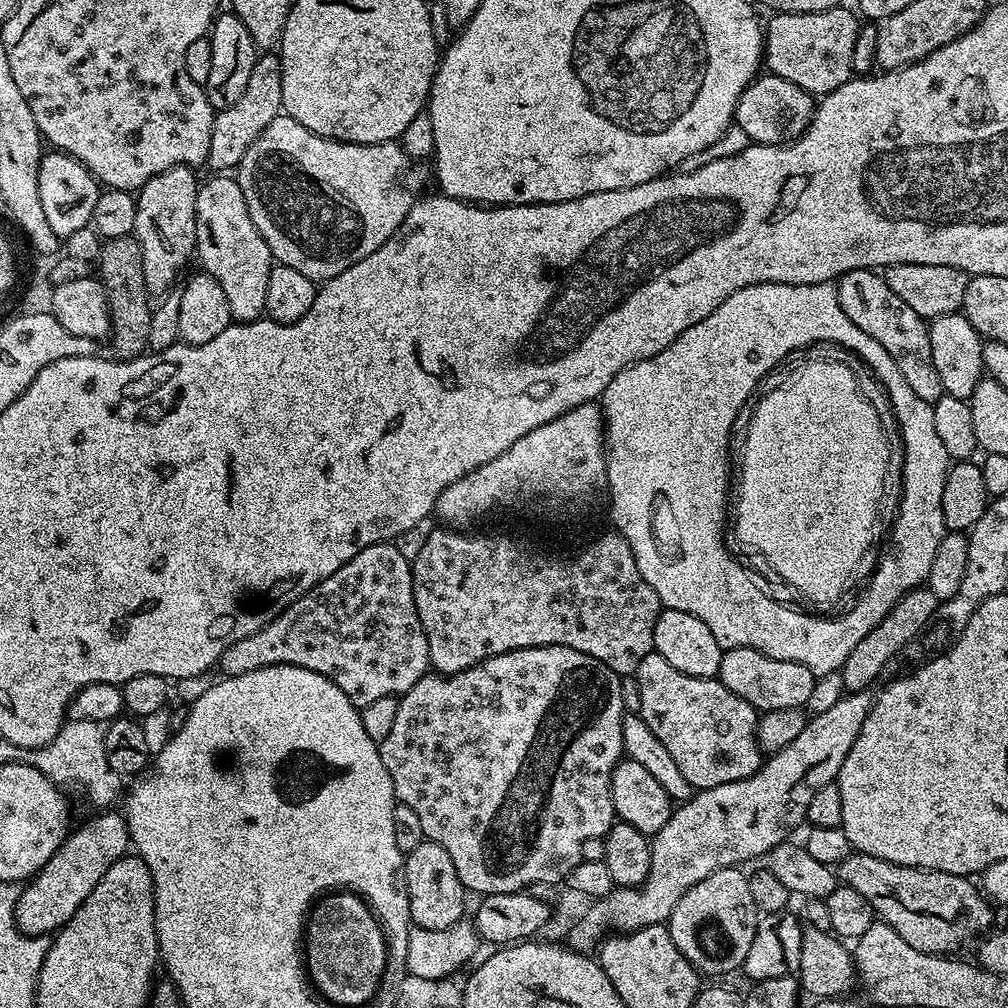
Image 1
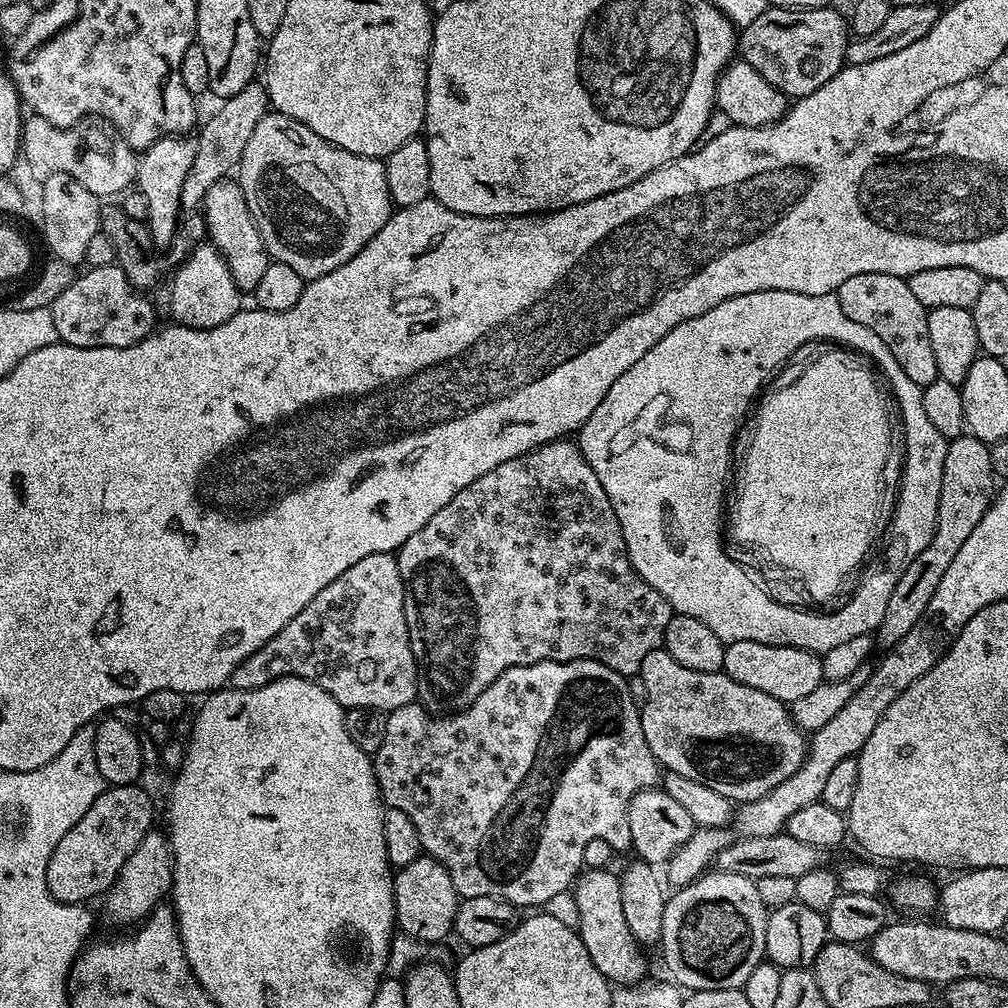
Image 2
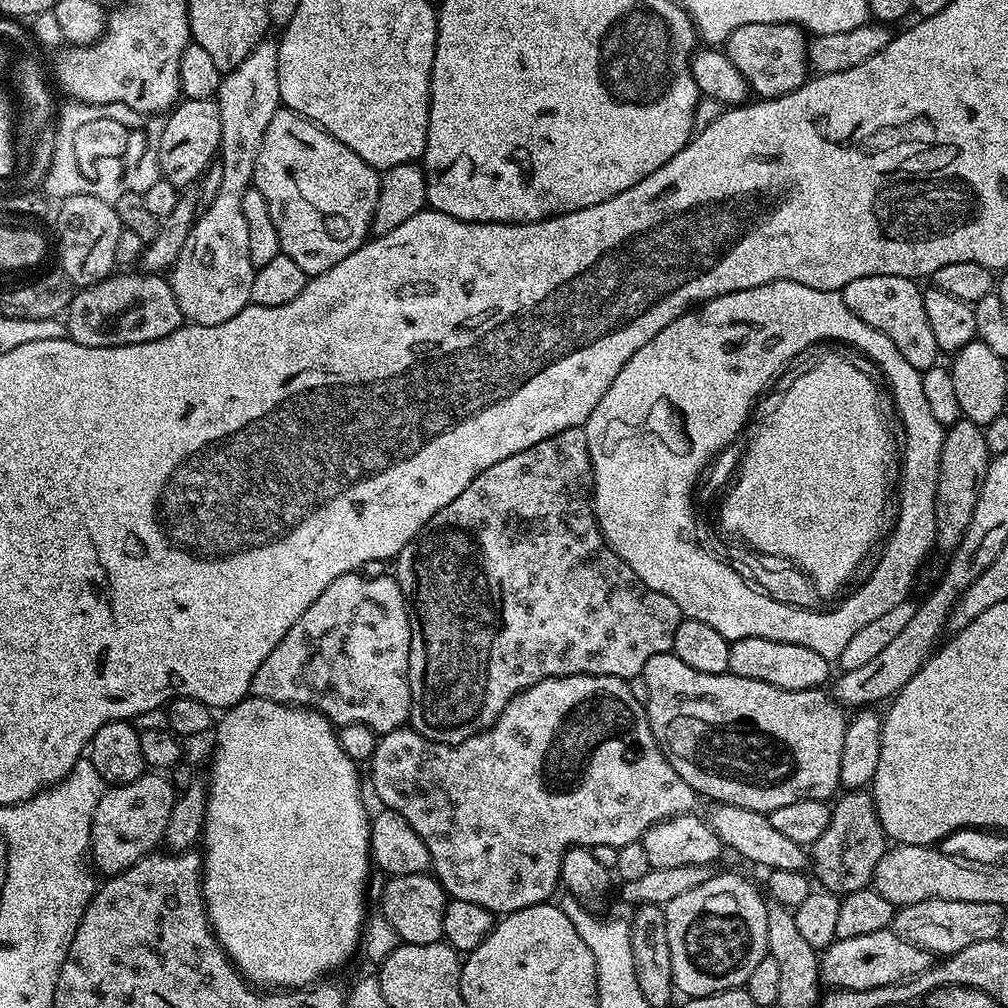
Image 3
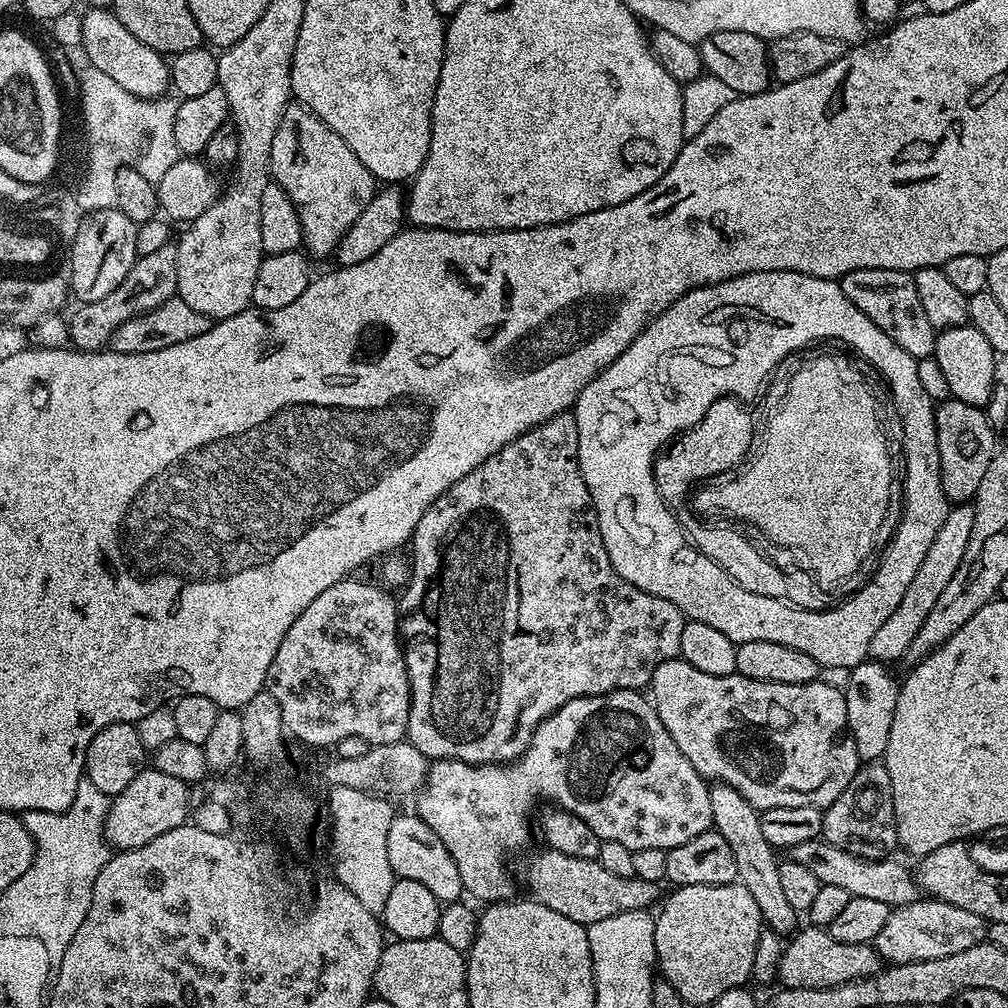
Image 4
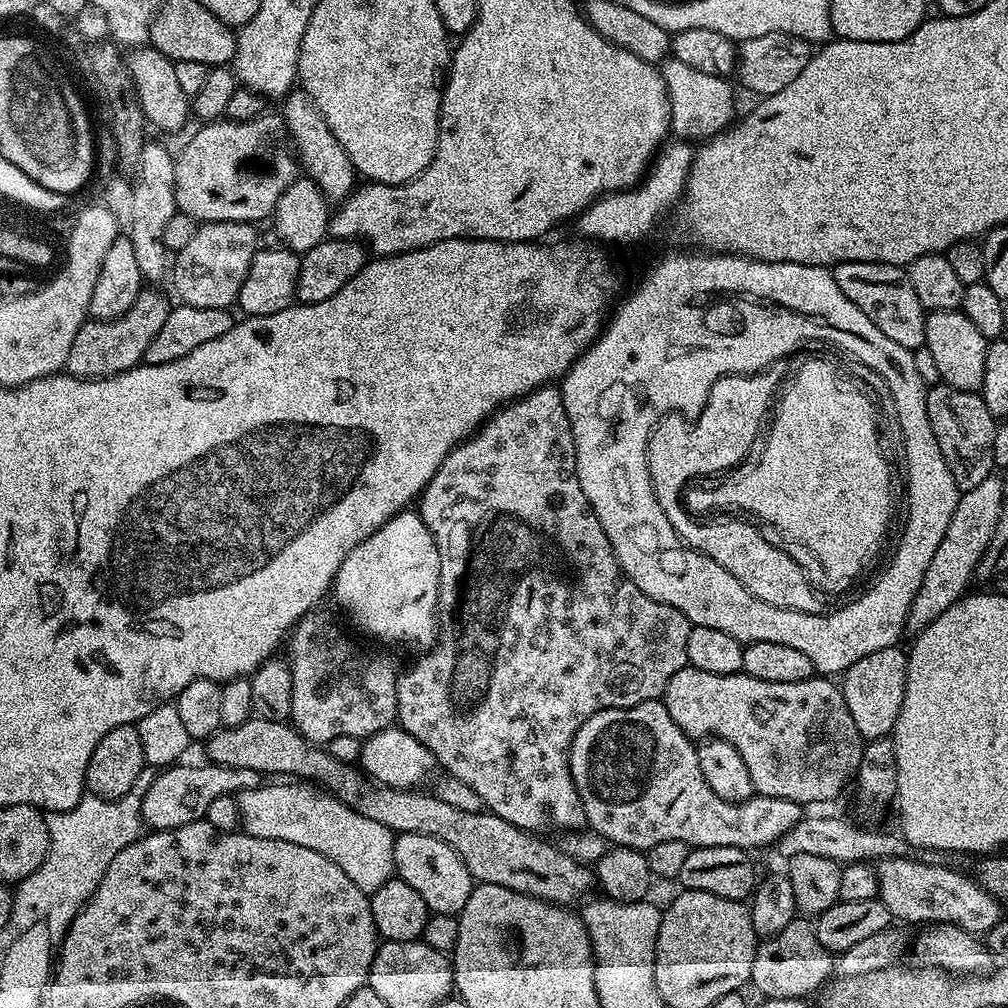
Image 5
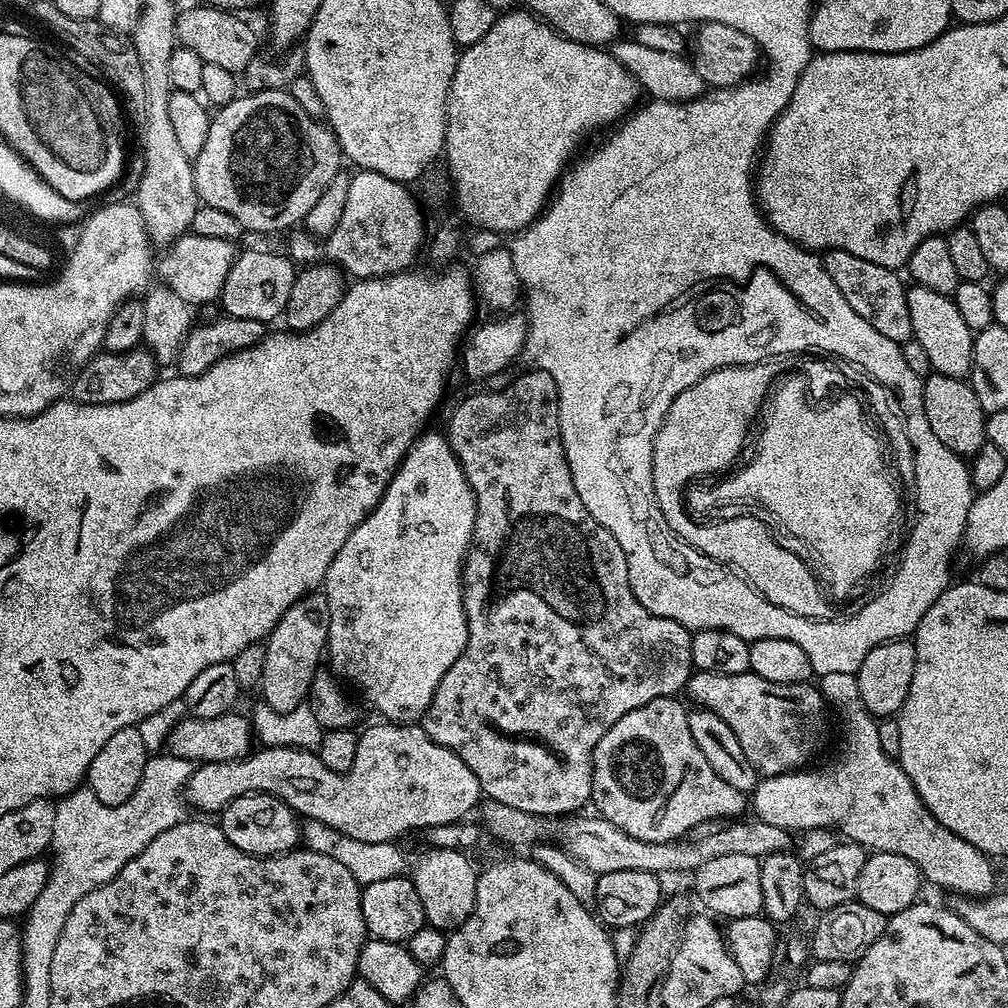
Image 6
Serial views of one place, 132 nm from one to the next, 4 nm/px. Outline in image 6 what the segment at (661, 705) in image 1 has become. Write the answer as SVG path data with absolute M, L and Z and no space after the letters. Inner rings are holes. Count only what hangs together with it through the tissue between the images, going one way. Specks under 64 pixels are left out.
M693 671L688 679L687 695L696 699L701 708L714 710L730 730L734 730L746 758L750 758L750 766L761 777L781 776L787 772L803 769L808 759L816 752L816 743L824 732L824 708L826 701L820 695L819 687L806 684L775 684L766 682L766 678L758 678L752 672L742 674L714 674L713 672Z

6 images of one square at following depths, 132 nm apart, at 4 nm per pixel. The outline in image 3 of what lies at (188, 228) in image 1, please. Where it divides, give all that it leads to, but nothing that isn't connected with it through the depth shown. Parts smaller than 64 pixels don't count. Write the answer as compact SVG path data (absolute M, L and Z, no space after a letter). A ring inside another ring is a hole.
M181 99L167 113L164 120L161 144L158 146L161 177L170 181L177 190L183 190L193 182L199 181L208 165L213 163L214 157L219 153L221 138L222 118L220 105L215 99Z

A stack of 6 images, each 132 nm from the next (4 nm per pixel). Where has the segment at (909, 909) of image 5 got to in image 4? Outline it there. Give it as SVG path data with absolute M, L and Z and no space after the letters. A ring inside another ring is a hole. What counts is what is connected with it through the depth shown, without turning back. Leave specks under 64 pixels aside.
M823 838L794 846L790 850L790 858L794 862L802 862L802 866L810 866L810 870L814 870L814 876L820 880L821 885L842 886L842 890L846 890L852 896L875 898L878 902L886 902L891 909L901 908L904 904L921 899L922 896L913 869L899 864L896 858L867 860L850 854Z

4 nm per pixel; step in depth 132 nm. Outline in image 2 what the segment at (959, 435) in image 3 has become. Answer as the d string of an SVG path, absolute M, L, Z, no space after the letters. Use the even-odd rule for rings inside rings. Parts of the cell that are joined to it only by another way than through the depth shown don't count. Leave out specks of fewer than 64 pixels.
M970 434L956 436L948 441L946 462L942 462L942 490L938 494L938 518L936 529L922 554L906 566L902 578L898 578L898 586L894 586L894 594L890 594L890 602L886 605L886 618L882 618L879 628L874 633L874 640L881 649L895 649L896 643L918 623L925 619L930 598L934 598L934 590L938 590L938 582L942 582L942 574L946 574L946 566L954 562L958 549L970 538L974 526L982 522L982 514L986 514L998 480L990 466L990 447Z

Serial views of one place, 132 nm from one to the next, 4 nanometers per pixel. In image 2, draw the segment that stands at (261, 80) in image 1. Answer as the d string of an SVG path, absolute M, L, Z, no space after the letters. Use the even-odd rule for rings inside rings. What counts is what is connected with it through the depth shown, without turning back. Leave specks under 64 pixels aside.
M260 82L247 84L242 90L238 90L238 94L227 97L221 104L224 105L205 124L203 121L199 125L198 133L200 132L200 136L195 137L194 166L190 166L190 174L186 174L186 182L182 182L181 209L199 209L206 198L206 190L210 190L210 186L214 186L214 182L229 179L239 169L242 150L246 150L246 142L250 142L250 134L254 134L254 126L258 126L258 122L262 122L262 118L267 116L270 111L268 91L264 89L263 83Z

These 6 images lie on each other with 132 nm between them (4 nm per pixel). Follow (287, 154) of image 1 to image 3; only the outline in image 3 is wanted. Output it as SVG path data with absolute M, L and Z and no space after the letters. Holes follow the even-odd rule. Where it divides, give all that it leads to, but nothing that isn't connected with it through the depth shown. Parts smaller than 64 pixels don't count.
M281 110L266 126L262 146L258 150L258 162L254 166L252 184L266 198L270 218L278 230L280 251L294 258L304 273L317 276L330 266L338 266L342 258L354 254L369 239L374 218L374 206L378 206L381 173L362 159L354 150L338 142L330 133L323 132L318 125L299 116L296 112Z

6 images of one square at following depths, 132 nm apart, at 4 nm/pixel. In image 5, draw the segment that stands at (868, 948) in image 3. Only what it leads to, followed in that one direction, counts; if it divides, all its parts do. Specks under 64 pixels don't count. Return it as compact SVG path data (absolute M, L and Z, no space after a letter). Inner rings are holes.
M797 918L789 922L786 930L778 930L757 943L750 984L761 992L759 994L761 997L770 1000L778 998L803 1000L811 997L811 992L812 995L819 993L833 976L833 953L821 946L816 937L815 927L807 919Z

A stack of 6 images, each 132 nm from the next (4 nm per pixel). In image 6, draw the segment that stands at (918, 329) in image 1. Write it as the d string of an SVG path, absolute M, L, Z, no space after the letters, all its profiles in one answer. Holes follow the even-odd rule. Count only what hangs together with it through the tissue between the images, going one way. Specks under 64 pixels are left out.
M846 250L825 251L822 259L826 274L834 278L834 286L838 286L842 298L846 298L851 308L862 314L862 318L866 318L866 322L870 322L870 326L874 326L878 334L901 346L912 339L910 308L906 302L908 288L900 281L899 271L866 262L866 258L854 258L854 254L846 254Z

